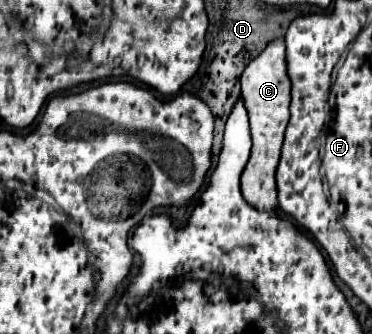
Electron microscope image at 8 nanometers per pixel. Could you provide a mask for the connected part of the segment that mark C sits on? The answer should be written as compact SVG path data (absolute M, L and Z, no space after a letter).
M284 39L270 43L254 61L248 63L242 73L242 99L248 111L250 131L252 131L252 155L242 173L242 195L244 199L258 207L260 211L274 211L278 205L276 195L276 167L280 159L284 129L288 125L288 105L290 105L290 79L286 75L284 63Z

